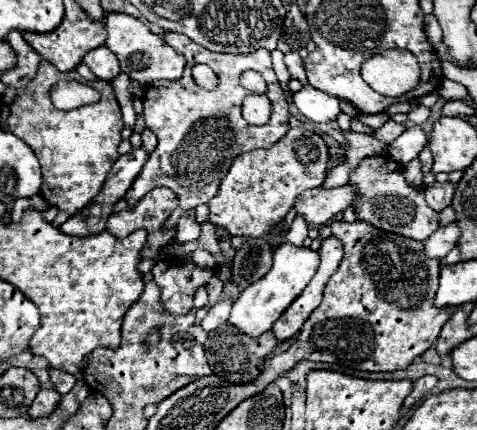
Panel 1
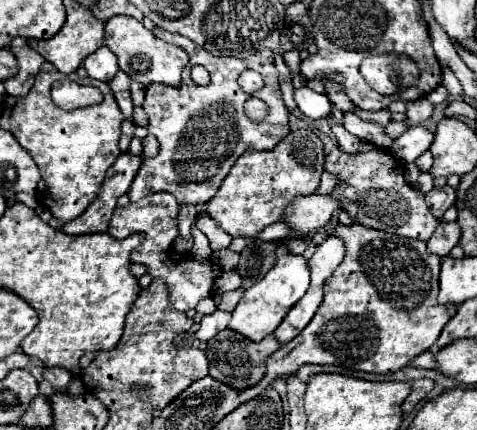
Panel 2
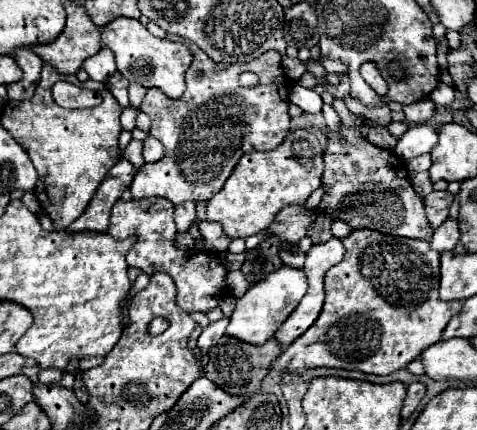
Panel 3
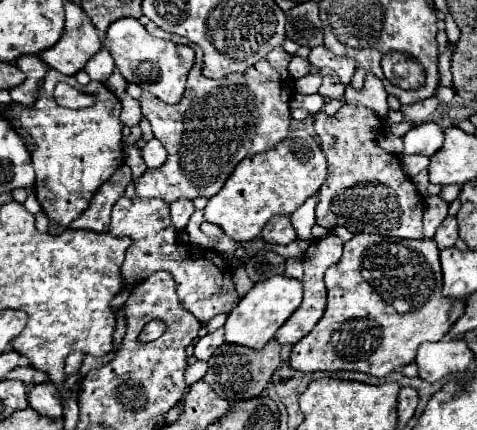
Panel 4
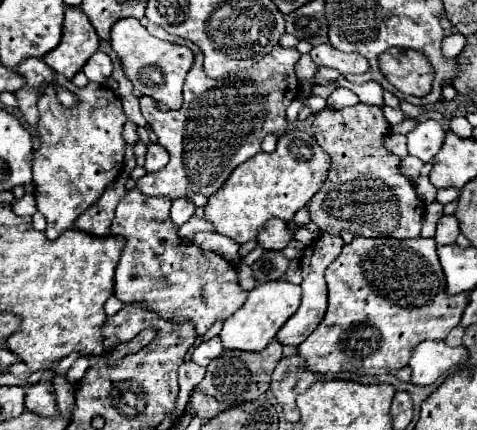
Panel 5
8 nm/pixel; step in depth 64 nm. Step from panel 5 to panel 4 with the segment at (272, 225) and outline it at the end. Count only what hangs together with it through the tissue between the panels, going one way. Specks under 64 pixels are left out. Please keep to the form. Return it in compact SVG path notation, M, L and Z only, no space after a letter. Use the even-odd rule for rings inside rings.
M274 216L264 228L262 228L262 238L268 244L290 244L296 240L296 232L290 224L290 218L286 216Z

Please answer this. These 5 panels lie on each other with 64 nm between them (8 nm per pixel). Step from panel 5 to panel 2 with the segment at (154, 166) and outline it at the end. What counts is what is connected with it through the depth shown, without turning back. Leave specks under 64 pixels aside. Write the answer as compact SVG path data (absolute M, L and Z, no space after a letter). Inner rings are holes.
M148 134L148 136L144 138L144 152L142 152L144 158L154 158L158 152L160 152L160 144L158 144L156 136Z

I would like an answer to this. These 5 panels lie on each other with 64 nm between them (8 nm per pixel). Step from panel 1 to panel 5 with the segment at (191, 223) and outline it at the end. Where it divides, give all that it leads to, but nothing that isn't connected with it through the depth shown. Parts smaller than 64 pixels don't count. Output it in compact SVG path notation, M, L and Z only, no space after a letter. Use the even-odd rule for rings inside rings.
M178 198L178 200L174 200L172 210L170 210L172 222L174 222L176 226L182 226L184 222L190 220L190 216L194 214L194 210L196 210L196 206L194 206L188 198Z

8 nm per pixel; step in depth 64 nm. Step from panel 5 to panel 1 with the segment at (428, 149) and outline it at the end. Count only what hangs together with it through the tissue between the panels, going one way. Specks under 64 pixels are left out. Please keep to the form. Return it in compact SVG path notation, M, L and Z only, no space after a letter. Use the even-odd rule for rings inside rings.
M420 126L408 128L404 134L400 134L390 146L388 154L394 158L398 164L408 164L410 160L418 158L422 148L428 144L428 134Z

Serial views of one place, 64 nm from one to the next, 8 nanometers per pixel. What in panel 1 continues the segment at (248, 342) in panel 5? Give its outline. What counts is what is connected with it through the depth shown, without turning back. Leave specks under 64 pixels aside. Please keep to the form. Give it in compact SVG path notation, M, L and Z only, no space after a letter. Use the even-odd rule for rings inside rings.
M292 244L278 246L274 250L274 264L272 264L270 272L264 276L264 280L258 280L256 284L248 286L240 294L240 298L232 306L232 314L230 314L228 322L252 338L258 338L264 332L272 330L274 322L304 292L304 288L312 280L312 276L316 272L316 260L318 260L318 252L314 252L310 248L298 248Z

